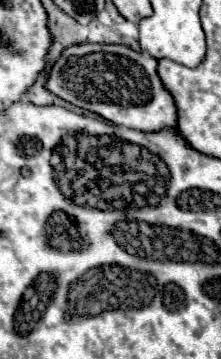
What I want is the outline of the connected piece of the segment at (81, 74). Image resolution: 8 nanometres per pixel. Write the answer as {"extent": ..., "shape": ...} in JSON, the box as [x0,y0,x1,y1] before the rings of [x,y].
{"extent":[46,43,176,131],"shape":[[[80,43],[62,51],[48,71],[46,89],[56,97],[92,111],[106,121],[140,131],[158,131],[176,125],[176,107],[172,95],[164,89],[158,73],[158,61],[150,55],[136,53],[124,45]]]}

